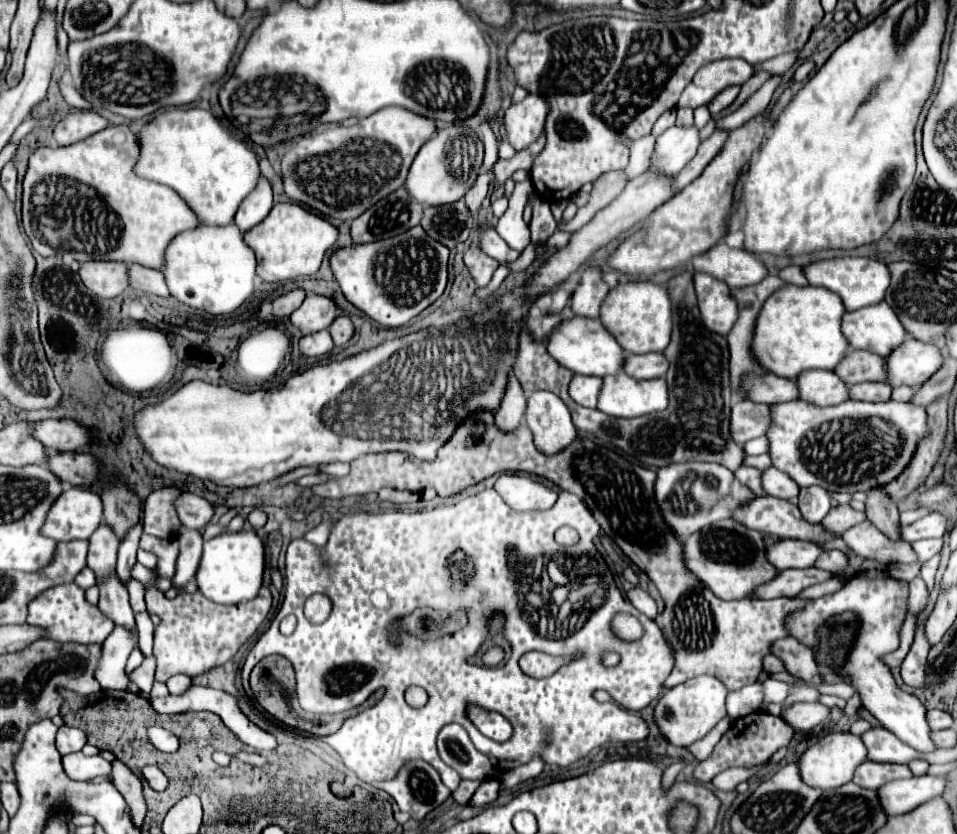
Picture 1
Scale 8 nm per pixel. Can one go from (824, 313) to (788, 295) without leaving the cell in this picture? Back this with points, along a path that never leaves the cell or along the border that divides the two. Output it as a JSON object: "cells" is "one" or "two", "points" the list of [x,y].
{"cells":"one","points":[[791,293]]}

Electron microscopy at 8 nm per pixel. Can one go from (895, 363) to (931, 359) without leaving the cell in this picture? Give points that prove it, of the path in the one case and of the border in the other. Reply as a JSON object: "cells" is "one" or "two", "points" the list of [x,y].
{"cells":"one","points":[[913,363]]}

